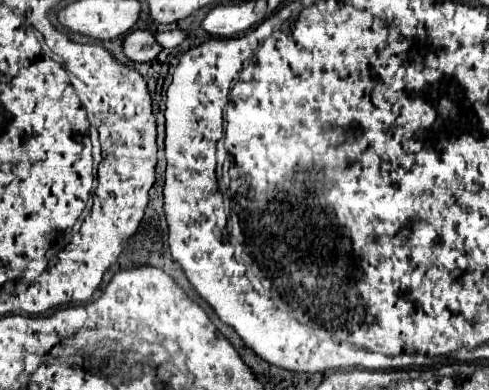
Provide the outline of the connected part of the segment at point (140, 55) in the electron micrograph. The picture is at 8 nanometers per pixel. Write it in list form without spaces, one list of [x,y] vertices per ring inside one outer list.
[[[140,29],[128,33],[122,41],[122,47],[124,55],[134,63],[148,63],[162,51],[154,35],[150,31],[140,31]]]

